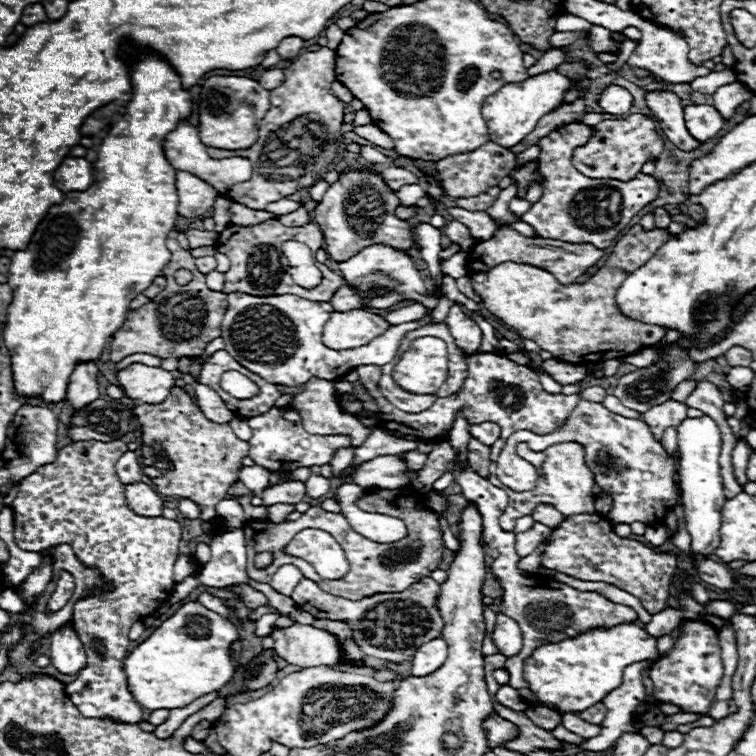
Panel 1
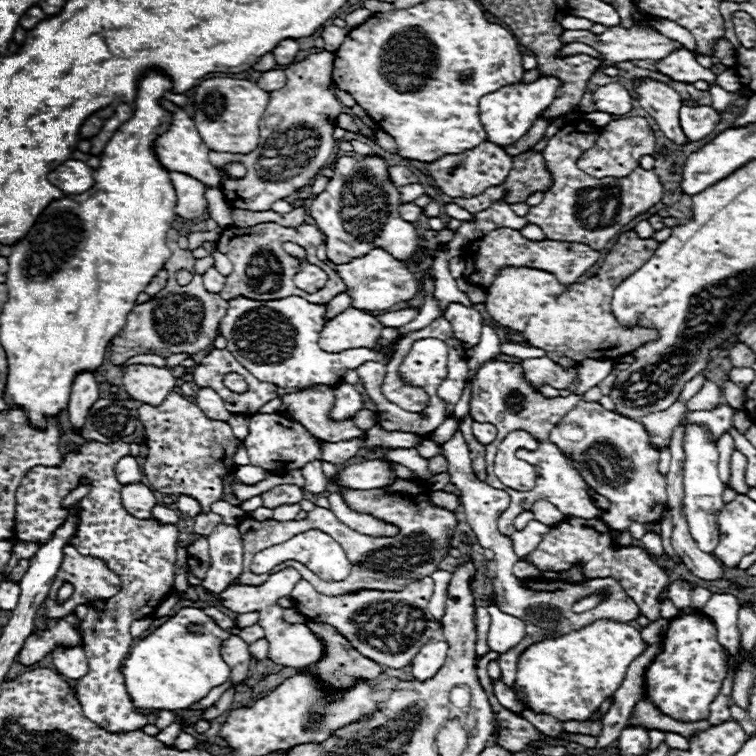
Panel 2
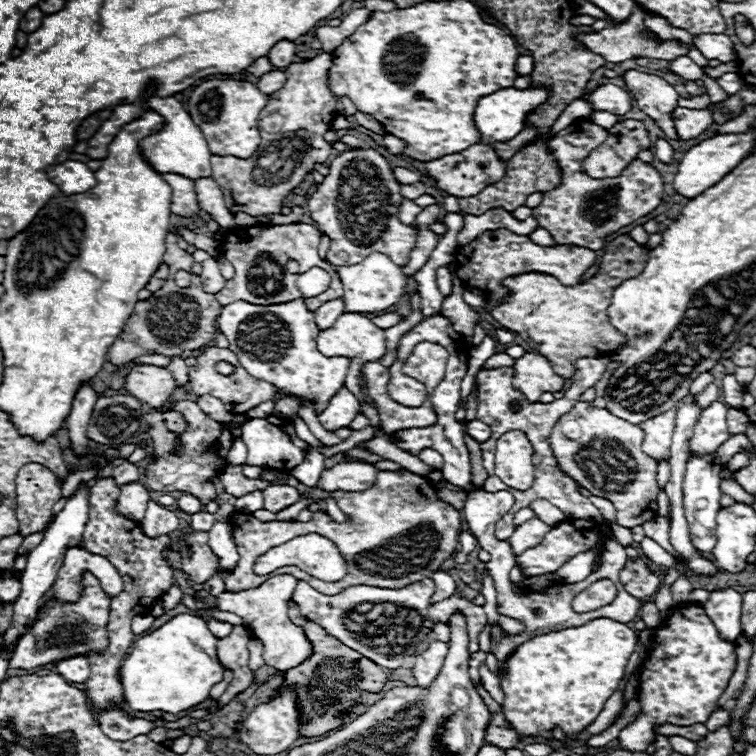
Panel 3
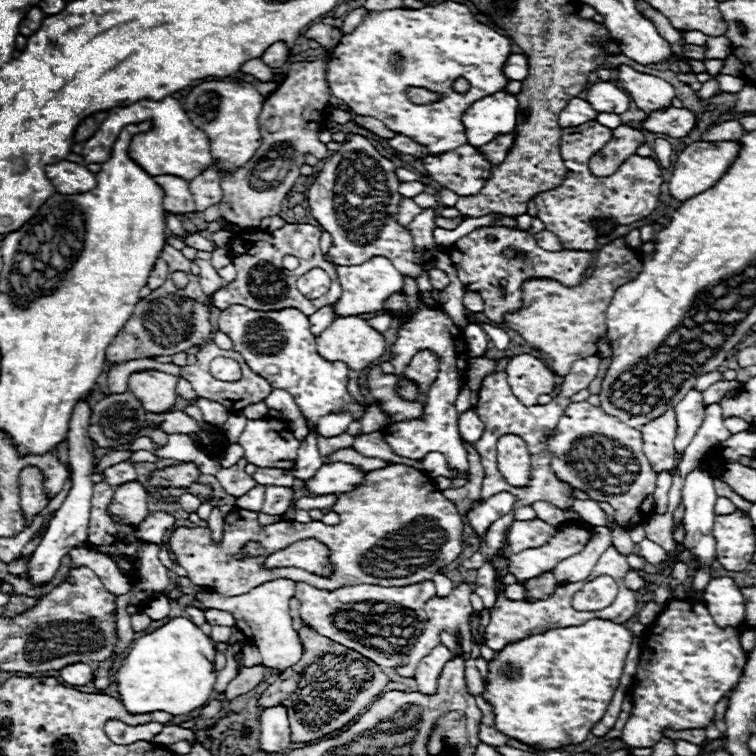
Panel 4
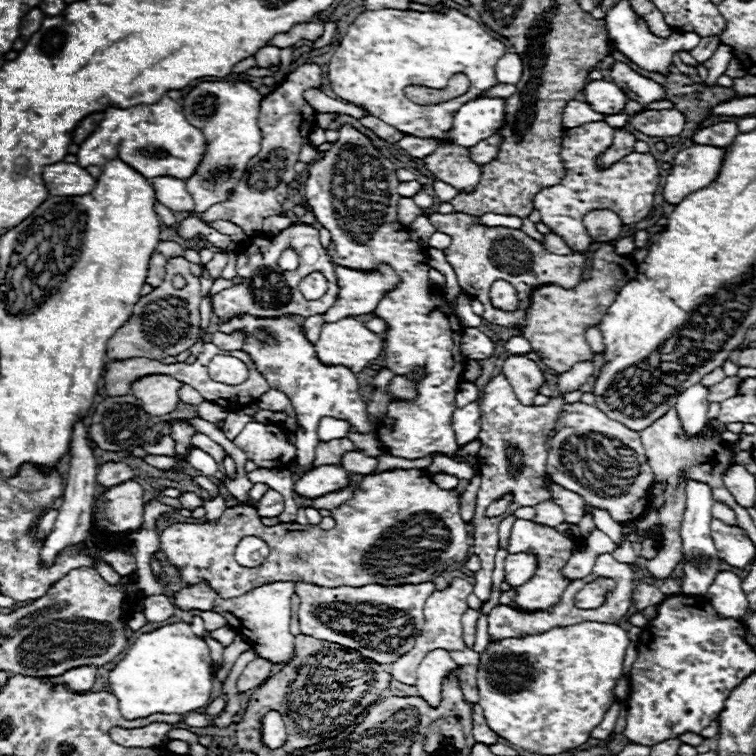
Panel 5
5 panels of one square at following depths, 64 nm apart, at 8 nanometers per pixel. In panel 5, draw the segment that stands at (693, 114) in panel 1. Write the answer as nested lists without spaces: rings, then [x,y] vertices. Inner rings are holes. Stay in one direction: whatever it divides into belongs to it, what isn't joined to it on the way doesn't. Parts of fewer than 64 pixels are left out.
[[[644,110],[632,120],[632,128],[648,136],[678,136],[682,134],[686,118],[680,110]]]

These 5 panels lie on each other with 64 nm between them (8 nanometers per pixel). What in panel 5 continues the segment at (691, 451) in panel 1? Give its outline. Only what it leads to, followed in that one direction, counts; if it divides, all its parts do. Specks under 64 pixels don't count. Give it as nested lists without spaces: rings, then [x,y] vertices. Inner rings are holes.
[[[688,480],[686,482],[686,512],[684,512],[684,520],[682,520],[682,528],[680,528],[680,538],[682,538],[682,550],[684,550],[684,578],[682,578],[682,594],[684,596],[702,596],[706,594],[708,586],[712,584],[712,580],[718,574],[718,564],[720,558],[716,556],[716,548],[714,548],[714,540],[708,538],[710,536],[710,522],[712,522],[712,490],[710,486],[706,486],[706,482],[694,482]]]

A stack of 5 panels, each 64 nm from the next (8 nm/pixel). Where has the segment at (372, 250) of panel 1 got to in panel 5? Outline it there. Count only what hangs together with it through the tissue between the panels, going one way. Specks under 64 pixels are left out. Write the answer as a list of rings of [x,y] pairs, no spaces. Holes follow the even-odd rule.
[[[378,264],[368,272],[336,266],[336,276],[340,292],[334,306],[324,314],[326,323],[374,312],[382,294],[398,284],[398,274],[394,274],[394,270],[386,264]]]

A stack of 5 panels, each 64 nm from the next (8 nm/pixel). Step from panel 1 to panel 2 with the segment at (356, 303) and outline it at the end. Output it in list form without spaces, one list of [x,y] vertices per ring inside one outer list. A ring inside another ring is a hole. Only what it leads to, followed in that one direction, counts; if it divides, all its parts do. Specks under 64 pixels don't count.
[[[342,292],[336,298],[332,298],[326,306],[328,306],[326,320],[332,320],[336,314],[340,314],[340,312],[344,312],[344,310],[348,310],[352,306],[352,298],[348,296],[348,292]]]

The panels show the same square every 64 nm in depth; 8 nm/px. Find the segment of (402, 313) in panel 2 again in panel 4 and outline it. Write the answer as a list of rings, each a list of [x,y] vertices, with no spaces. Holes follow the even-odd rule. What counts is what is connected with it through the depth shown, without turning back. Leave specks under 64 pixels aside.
[[[380,314],[380,316],[374,316],[374,318],[370,318],[368,322],[370,322],[370,326],[374,326],[378,332],[386,332],[390,326],[392,326],[392,316],[390,314]]]

